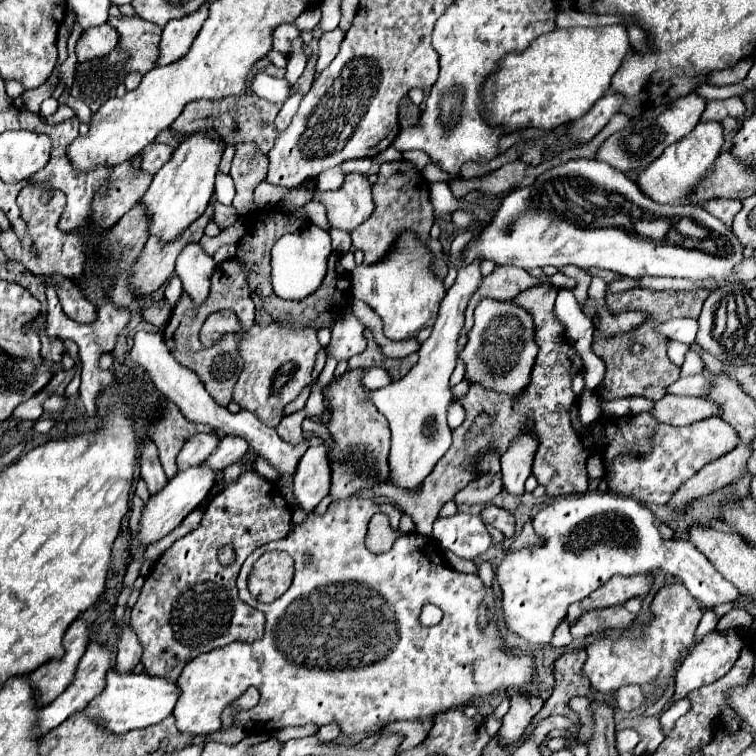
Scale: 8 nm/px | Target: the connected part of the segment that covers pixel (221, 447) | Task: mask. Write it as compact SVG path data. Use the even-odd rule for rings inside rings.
M225 436L219 440L213 454L205 460L211 470L225 470L225 466L237 462L247 452L247 442L237 436Z

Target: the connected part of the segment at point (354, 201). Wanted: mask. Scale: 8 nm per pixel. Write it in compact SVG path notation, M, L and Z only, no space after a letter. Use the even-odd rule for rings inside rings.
M351 172L345 176L345 182L335 192L315 190L315 200L323 202L329 210L329 222L333 228L351 232L373 212L371 184L367 176Z

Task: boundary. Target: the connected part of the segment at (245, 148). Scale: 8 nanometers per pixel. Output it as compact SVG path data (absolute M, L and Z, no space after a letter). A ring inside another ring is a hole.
M235 144L235 158L229 174L237 188L233 200L237 212L245 216L257 210L253 202L253 188L267 176L267 156L253 144Z

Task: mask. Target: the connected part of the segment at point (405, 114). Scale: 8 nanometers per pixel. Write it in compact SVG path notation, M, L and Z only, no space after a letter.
M401 104L399 110L399 124L401 128L413 128L421 118L421 110L415 104Z

